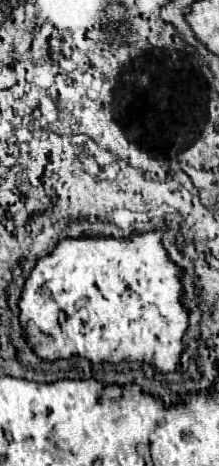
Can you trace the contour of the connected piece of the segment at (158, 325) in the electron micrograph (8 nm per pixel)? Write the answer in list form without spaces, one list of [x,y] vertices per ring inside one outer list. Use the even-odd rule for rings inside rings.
[[[164,221],[160,229],[132,233],[130,237],[116,239],[84,235],[60,241],[48,257],[34,265],[18,299],[18,319],[26,331],[30,349],[46,363],[78,355],[90,363],[138,361],[152,365],[158,373],[182,371],[184,367],[180,365],[180,357],[184,353],[184,335],[190,325],[190,311],[180,301],[184,295],[184,271],[170,259],[162,243],[164,231],[168,231],[168,221]]]

